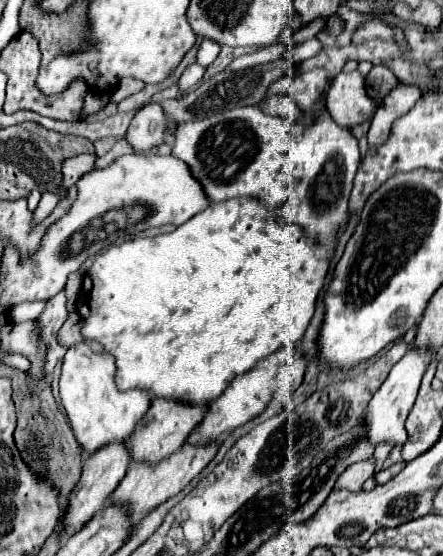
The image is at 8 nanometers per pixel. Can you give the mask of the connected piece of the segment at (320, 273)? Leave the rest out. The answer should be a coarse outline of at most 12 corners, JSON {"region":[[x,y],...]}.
{"region":[[209,206],[83,276],[119,390],[207,406],[297,349],[335,242]]}

